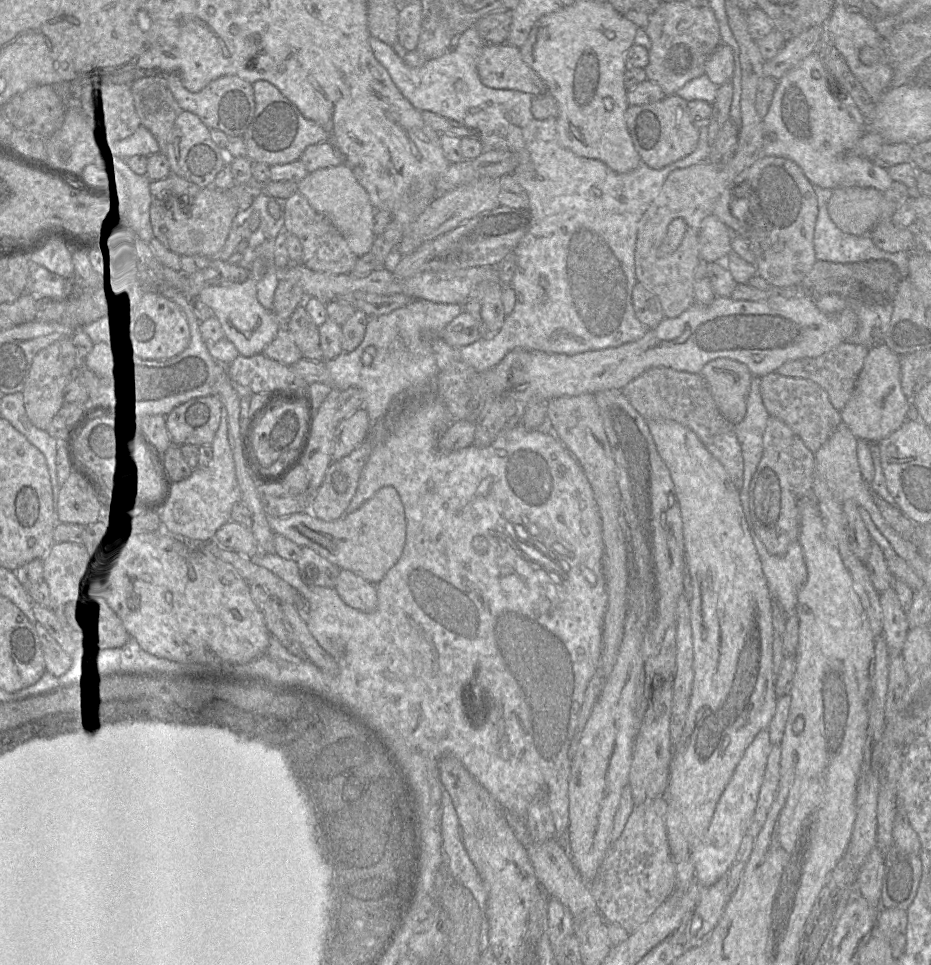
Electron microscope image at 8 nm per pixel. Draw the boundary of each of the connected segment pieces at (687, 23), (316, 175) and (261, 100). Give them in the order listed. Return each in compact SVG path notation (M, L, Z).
M687 1L662 2L650 15L644 30L651 40L649 62L644 70L647 79L658 84L666 96L676 94L687 82L703 75L706 61L722 43L718 22L710 6L698 7Z
M341 163L308 172L297 185L297 192L306 198L316 212L329 218L355 255L360 257L371 250L375 240L373 234L375 208L370 202L368 193L346 164Z
M259 80L252 86L255 100L254 117L242 135L246 145L246 157L252 162L261 162L269 166L287 164L298 160L308 146L327 140L327 133L322 126L305 118L270 82Z

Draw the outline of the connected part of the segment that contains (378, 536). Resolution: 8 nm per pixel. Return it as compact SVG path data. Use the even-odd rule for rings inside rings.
M391 486L380 488L356 511L331 522L318 519L310 511L280 517L267 515L267 520L274 534L313 549L340 569L352 571L376 585L400 558L406 537L404 507Z

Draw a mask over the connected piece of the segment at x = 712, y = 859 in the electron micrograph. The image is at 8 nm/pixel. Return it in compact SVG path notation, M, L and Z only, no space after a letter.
M763 729L748 746L735 768L731 780L716 805L704 837L691 854L695 881L700 885L711 886L715 884L726 876L733 864L742 839L753 820L771 749L772 744L768 730Z

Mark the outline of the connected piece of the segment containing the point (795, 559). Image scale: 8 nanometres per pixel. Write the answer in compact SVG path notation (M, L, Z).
M751 533L762 563L772 599L782 607L787 619L795 615L797 595L807 579L807 567L801 545L792 543L783 555L771 555L755 533Z

